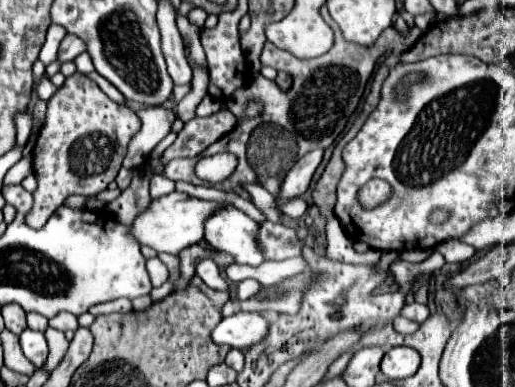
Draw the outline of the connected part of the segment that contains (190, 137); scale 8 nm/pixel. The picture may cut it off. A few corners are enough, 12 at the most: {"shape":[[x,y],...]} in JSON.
{"shape":[[219,111],[195,117],[163,153],[197,157],[235,127],[235,115]]}

